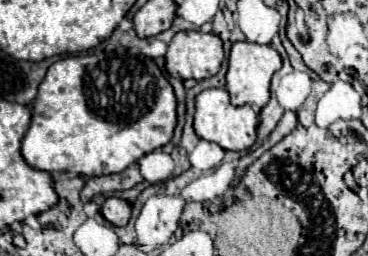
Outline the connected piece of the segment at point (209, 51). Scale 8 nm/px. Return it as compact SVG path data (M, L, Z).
M180 31L168 45L166 69L180 79L208 79L224 61L222 39L214 33Z

